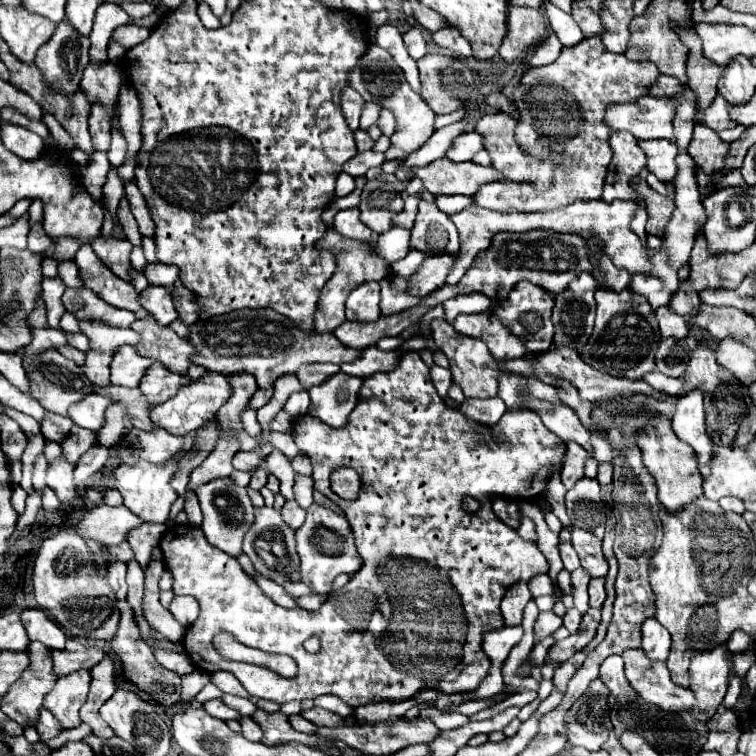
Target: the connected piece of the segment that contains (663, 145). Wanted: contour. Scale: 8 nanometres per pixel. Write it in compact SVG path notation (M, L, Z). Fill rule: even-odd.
M639 141L639 147L643 149L647 157L647 171L653 173L661 181L673 181L677 173L675 155L677 145L671 141Z

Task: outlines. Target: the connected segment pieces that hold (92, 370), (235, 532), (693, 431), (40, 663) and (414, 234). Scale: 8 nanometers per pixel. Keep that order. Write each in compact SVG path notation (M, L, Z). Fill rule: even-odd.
M79 321L79 327L89 339L87 359L81 367L83 373L95 385L109 385L109 363L113 353L121 347L121 341L137 341L137 333L133 333L133 329L105 325L103 321Z
M215 479L215 481L209 481L201 487L197 487L195 493L199 497L199 505L203 511L201 531L205 533L207 541L211 545L217 545L219 549L229 553L231 557L239 557L243 553L243 549L241 549L243 535L247 533L249 525L253 523L253 505L247 495L247 489L237 487L233 483L229 483L227 487L217 487L217 479Z
M691 391L677 399L677 411L673 417L675 435L693 447L697 463L705 465L711 459L713 443L705 431L705 411L701 391Z
M29 643L27 655L31 661L29 667L9 687L5 697L1 697L1 711L23 727L35 723L45 693L49 693L53 681L57 681L47 647L41 643Z
M421 201L415 227L411 231L411 249L435 255L435 253L457 253L459 235L449 219L435 203Z

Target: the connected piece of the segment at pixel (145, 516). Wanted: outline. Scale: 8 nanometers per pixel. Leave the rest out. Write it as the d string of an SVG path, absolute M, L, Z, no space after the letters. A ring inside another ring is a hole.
M141 461L133 467L127 467L127 465L119 465L115 469L115 481L113 481L113 487L123 495L125 499L125 507L137 515L143 523L165 523L167 517L169 517L169 509L173 505L173 501L177 499L177 493L173 491L173 487L169 485L173 475L175 475L175 469L177 465L169 465L169 463L163 463L163 465L153 465L153 463L147 463L147 461Z

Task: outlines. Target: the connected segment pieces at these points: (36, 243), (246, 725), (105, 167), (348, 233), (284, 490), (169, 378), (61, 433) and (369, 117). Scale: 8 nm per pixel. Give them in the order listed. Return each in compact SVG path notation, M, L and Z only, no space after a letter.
M35 223L35 225L31 227L31 231L29 231L29 243L27 243L27 247L29 247L31 251L35 251L35 253L41 253L41 251L45 251L51 243L53 243L53 239L49 239L49 235L43 231L43 223Z
M241 717L241 727L243 727L243 737L249 741L261 741L261 727L253 723L251 717Z
M93 153L89 167L85 169L77 169L79 173L79 181L81 185L87 189L87 193L93 197L93 201L101 203L103 191L101 187L105 185L107 173L109 173L109 161L107 161L107 153Z
M351 207L345 211L339 211L335 215L335 231L341 233L343 237L357 239L363 243L369 243L373 237L373 231L361 223L359 219L359 207Z
M271 451L267 457L267 469L281 481L281 495L285 497L285 501L293 501L295 471L291 467L291 461L281 451Z
M155 361L145 371L145 375L139 383L139 389L141 389L141 393L145 393L145 397L151 405L157 405L157 403L173 397L177 393L177 389L181 385L187 385L189 381L191 381L189 377L169 373L169 369L165 369L163 365L157 365L157 361Z
M45 413L43 421L41 421L41 433L45 439L51 439L51 441L57 441L61 443L63 437L69 433L69 429L73 427L73 421L69 417L63 417L63 415L57 415L57 413Z
M365 103L363 113L361 113L361 129L367 129L369 125L373 125L373 123L377 121L379 113L381 113L381 109L379 109L377 105L373 105L373 103Z

